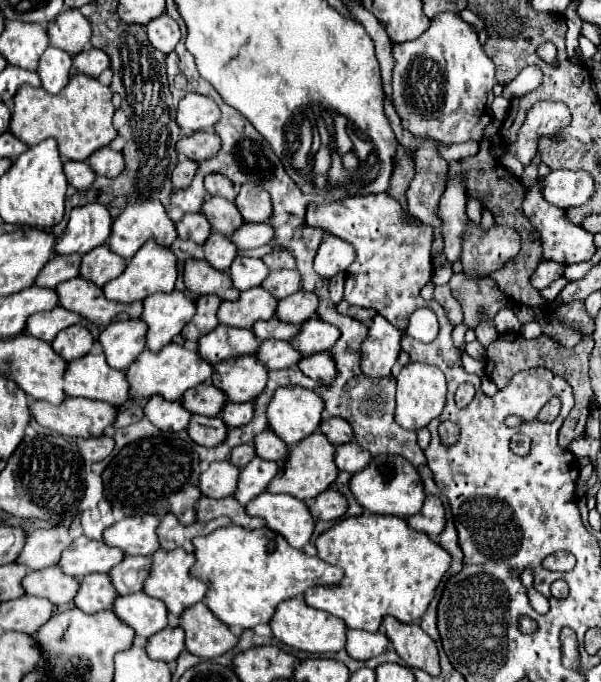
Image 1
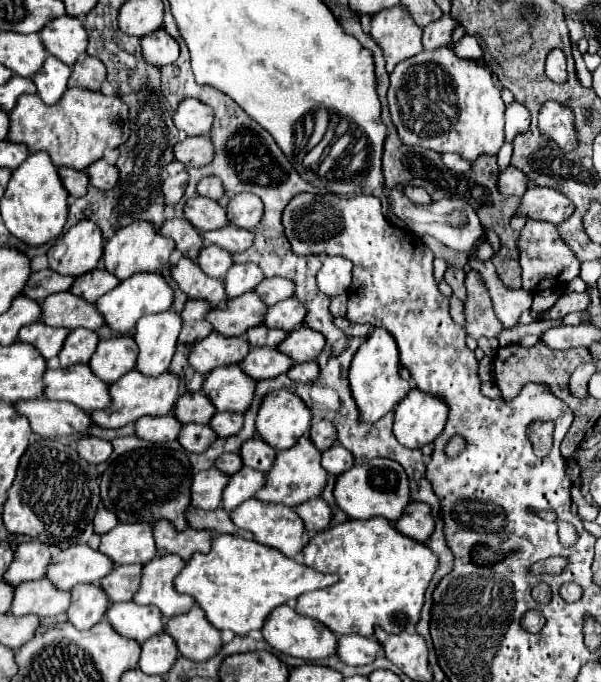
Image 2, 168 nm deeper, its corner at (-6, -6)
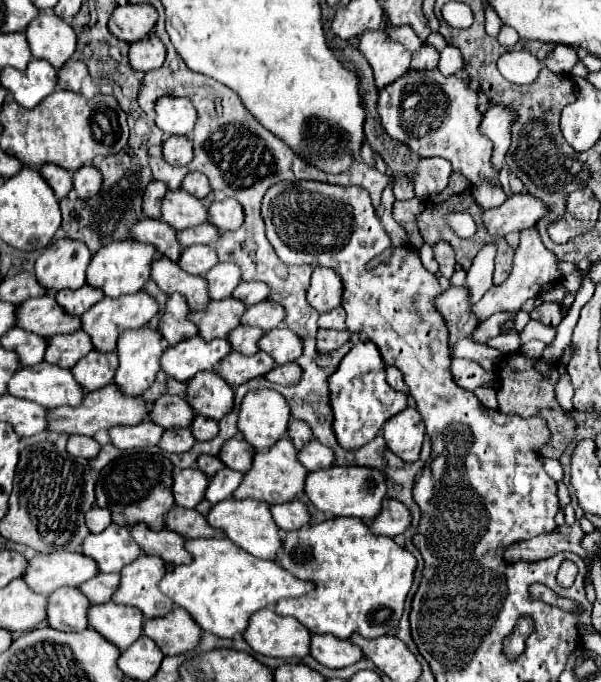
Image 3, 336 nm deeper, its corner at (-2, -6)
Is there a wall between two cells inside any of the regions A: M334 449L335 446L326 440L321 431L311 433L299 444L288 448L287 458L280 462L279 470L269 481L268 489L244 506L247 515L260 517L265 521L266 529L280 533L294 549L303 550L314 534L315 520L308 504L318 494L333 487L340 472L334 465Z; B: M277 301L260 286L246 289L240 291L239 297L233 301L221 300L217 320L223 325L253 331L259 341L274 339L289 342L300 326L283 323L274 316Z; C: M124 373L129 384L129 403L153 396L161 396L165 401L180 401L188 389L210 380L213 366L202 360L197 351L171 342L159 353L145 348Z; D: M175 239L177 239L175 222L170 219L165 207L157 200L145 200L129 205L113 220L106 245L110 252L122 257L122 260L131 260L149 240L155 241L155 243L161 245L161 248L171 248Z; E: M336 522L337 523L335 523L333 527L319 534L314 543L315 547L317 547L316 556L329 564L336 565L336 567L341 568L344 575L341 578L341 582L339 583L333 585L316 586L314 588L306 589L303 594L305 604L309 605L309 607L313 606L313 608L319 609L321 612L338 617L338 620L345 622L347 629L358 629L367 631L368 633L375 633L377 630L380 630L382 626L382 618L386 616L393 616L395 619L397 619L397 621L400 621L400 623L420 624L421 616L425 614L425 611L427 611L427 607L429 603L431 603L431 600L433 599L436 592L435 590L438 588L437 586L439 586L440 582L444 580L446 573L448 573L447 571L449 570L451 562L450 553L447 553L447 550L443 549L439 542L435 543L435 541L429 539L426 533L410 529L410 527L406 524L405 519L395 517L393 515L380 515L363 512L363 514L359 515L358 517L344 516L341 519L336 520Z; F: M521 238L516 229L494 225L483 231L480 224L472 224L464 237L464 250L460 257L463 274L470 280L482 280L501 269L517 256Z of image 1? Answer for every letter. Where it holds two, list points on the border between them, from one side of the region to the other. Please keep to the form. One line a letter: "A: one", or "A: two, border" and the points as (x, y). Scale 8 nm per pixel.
A: two, border (265, 490), (271, 493), (289, 494), (307, 504)
B: two, border (273, 316), (267, 319), (259, 319), (251, 329)
C: one
D: one
E: one
F: one

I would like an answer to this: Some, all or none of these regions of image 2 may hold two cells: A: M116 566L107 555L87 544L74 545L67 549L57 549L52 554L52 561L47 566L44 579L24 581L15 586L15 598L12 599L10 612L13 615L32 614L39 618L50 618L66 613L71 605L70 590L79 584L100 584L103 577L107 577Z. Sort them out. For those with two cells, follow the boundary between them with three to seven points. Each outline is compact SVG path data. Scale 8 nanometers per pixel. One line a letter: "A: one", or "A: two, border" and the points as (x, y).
A: two, border (46, 575), (56, 587), (69, 590)

